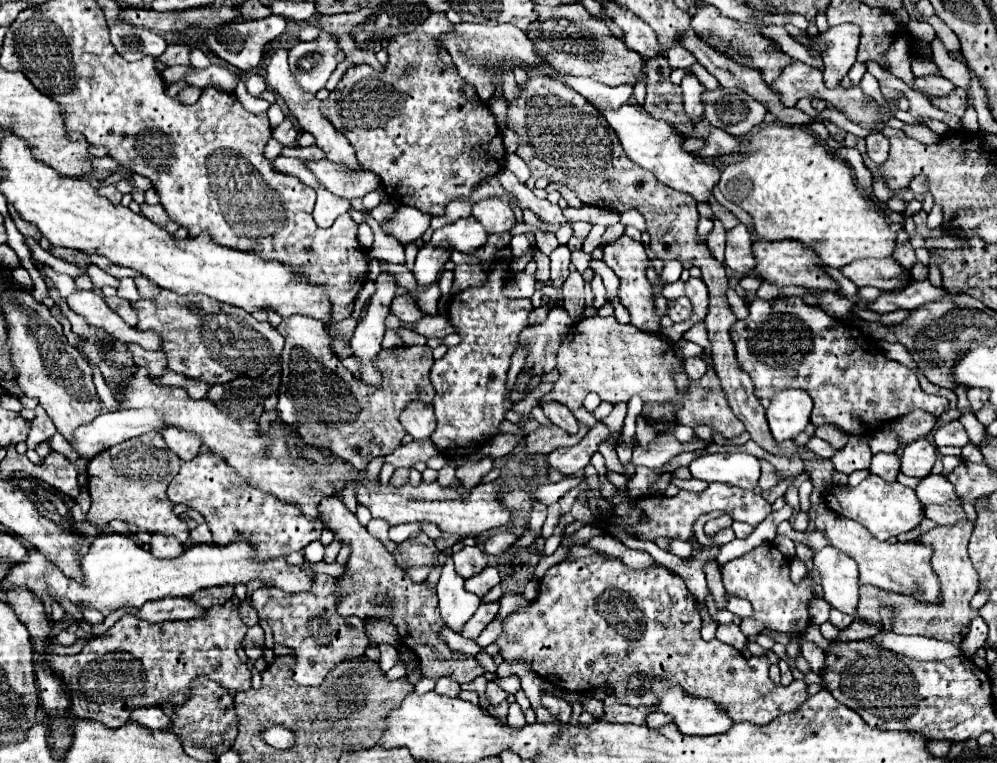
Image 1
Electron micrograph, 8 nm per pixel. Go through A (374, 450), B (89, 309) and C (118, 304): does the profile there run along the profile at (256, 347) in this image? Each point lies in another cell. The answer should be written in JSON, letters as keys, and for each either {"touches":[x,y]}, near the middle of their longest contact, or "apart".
{"A":{"touches":[284,342]},"B":{"touches":[151,331]},"C":{"touches":[135,313]}}

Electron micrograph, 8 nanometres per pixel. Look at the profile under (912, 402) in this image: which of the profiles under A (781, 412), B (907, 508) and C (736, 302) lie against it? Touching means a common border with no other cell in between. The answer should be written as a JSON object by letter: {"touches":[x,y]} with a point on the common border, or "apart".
{"A":{"touches":[799,389]},"B":"apart","C":{"touches":[747,314]}}

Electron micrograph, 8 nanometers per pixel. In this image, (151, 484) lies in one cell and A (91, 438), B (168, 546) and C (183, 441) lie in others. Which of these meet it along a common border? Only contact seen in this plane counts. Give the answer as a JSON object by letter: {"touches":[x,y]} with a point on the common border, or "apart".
{"A":{"touches":[124,440]},"B":{"touches":[168,536]},"C":{"touches":[169,448]}}

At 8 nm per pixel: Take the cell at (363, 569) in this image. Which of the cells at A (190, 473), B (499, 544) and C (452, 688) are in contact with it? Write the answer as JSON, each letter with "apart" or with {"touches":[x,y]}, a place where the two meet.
{"A":{"touches":[322,522]},"B":"apart","C":{"touches":[450,678]}}

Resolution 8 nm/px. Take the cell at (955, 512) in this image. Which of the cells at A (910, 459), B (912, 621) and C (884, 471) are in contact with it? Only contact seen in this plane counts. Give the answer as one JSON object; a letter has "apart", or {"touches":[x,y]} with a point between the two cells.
{"A":"apart","B":{"touches":[952,523]},"C":"apart"}

